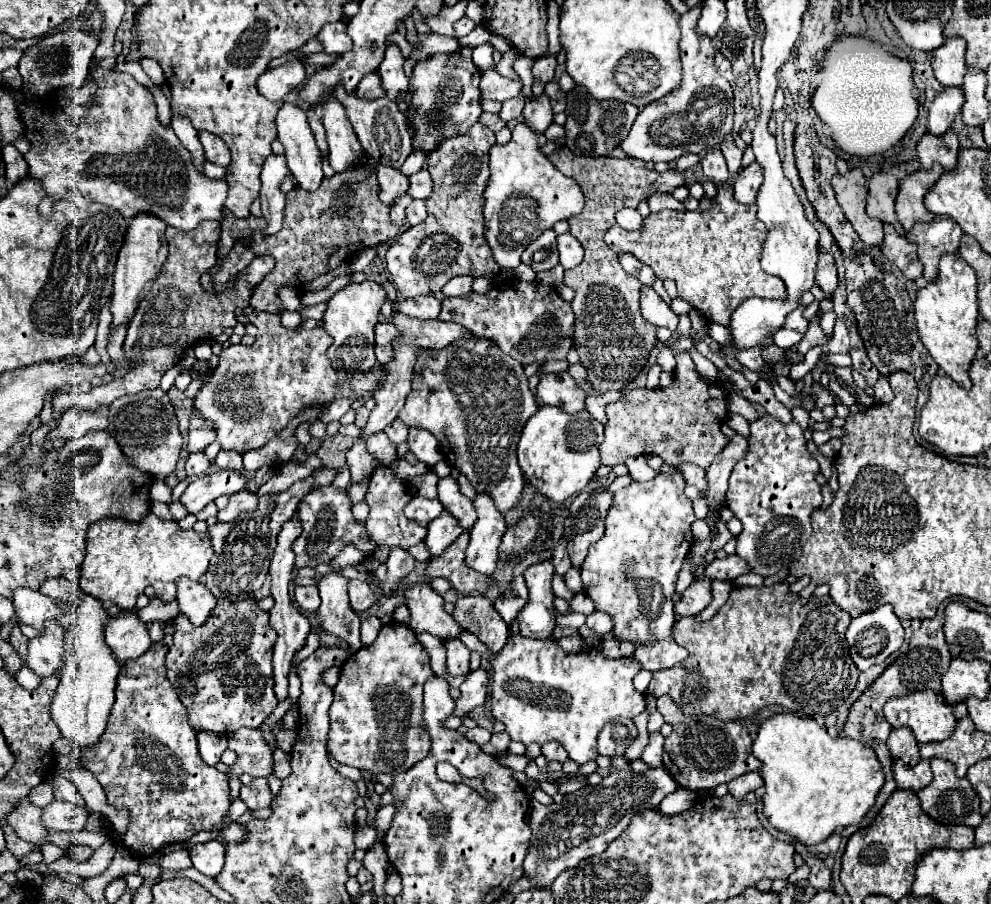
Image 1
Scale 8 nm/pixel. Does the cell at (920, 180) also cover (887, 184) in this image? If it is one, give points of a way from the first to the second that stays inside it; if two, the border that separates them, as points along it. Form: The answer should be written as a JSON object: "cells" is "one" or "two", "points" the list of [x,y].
{"cells":"two","points":[[900,182],[898,197],[895,201],[895,211],[899,223],[904,227],[905,231]]}

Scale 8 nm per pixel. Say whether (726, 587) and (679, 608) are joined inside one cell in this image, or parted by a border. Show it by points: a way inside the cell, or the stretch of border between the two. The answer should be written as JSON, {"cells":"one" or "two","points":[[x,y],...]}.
{"cells":"two","points":[[693,617],[700,614],[711,603],[713,599],[711,589],[712,580]]}

